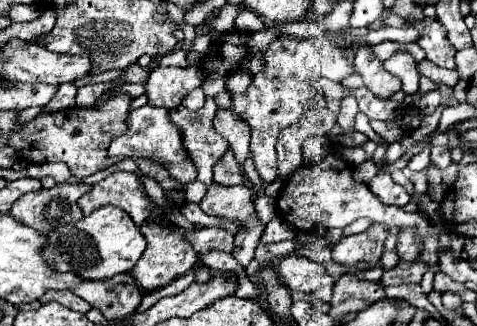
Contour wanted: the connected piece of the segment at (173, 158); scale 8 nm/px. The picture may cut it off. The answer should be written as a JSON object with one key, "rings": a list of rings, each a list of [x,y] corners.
{"rings":[[[142,106],[132,110],[130,120],[128,120],[128,132],[120,138],[116,138],[110,144],[110,156],[132,156],[132,158],[148,158],[148,160],[158,160],[160,164],[166,164],[182,184],[188,184],[196,178],[196,166],[190,160],[184,144],[182,144],[182,132],[176,124],[170,122],[170,110],[166,108],[156,108],[156,106]]]}

